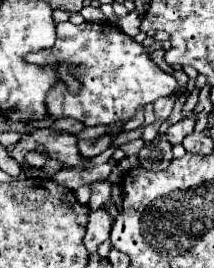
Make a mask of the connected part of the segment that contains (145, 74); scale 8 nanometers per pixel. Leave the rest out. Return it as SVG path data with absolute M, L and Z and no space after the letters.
M58 23L54 47L26 55L26 61L42 67L48 63L58 67L62 61L68 61L68 71L74 73L82 85L80 93L72 95L64 81L58 81L58 85L48 93L48 113L54 119L78 119L86 127L108 125L120 119L130 121L140 105L152 103L158 97L168 97L176 91L176 79L152 61L150 47L134 41L134 37L110 23Z

